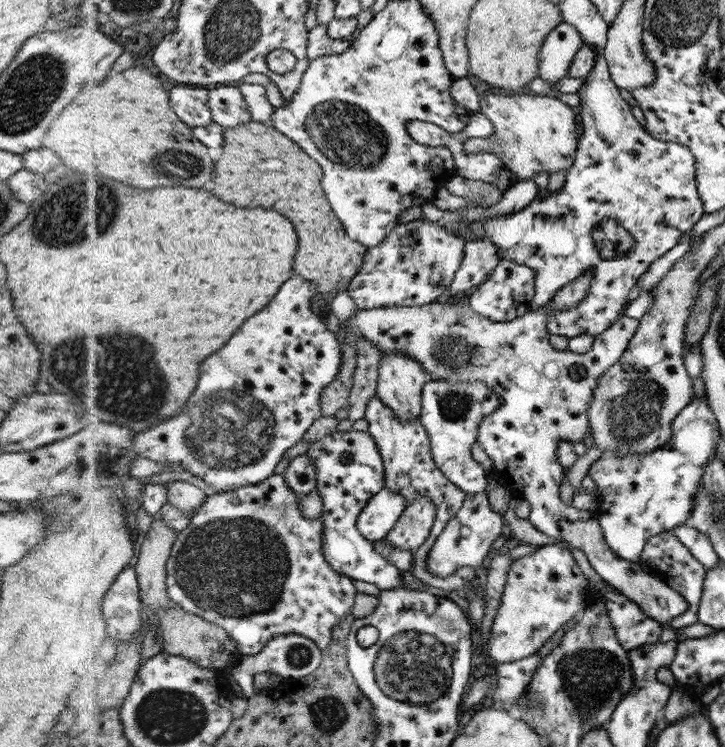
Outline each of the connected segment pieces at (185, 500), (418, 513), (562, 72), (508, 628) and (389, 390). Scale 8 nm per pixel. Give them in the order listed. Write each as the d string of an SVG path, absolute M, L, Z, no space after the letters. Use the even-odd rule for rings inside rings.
M173 481L167 483L167 485L173 506L182 510L190 519L198 514L198 510L202 510L202 505L210 497L208 492L206 493L202 488L188 481Z
M422 496L408 504L405 513L393 526L386 539L393 543L394 548L415 551L428 540L436 518L436 503Z
M565 20L545 39L540 50L540 77L544 82L549 83L552 89L556 89L553 82L569 76L573 58L581 49L583 42L584 38L577 27L568 24Z
M562 544L542 545L532 554L517 558L506 578L501 603L487 638L489 656L496 664L514 662L537 653L554 633L564 629L586 608L589 598L588 579L572 552Z
M387 352L381 355L376 396L387 406L392 407L398 418L413 420L421 416L421 394L430 380L430 374L422 367L422 363L417 361L417 358L413 358L413 355Z

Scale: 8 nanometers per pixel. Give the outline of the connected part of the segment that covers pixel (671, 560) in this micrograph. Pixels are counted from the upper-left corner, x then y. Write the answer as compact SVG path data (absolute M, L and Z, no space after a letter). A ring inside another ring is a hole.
M671 531L657 534L656 537L649 539L645 550L642 552L642 559L647 566L650 566L650 573L654 577L672 587L686 599L688 608L680 616L672 618L668 625L680 629L696 624L701 597L704 596L706 566L699 559L694 558L689 547L682 543L677 535L672 534Z

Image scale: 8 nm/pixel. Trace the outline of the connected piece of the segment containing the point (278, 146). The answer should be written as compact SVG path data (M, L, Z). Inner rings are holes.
M254 120L227 129L226 152L218 162L218 186L214 192L236 206L276 208L288 218L294 218L302 238L296 270L302 274L301 277L314 281L317 290L331 298L344 291L357 277L368 248L350 238L334 216L332 204L322 188L324 168L288 136L271 123Z

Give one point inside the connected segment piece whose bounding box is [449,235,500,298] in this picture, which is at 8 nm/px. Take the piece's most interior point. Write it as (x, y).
(480, 258)

